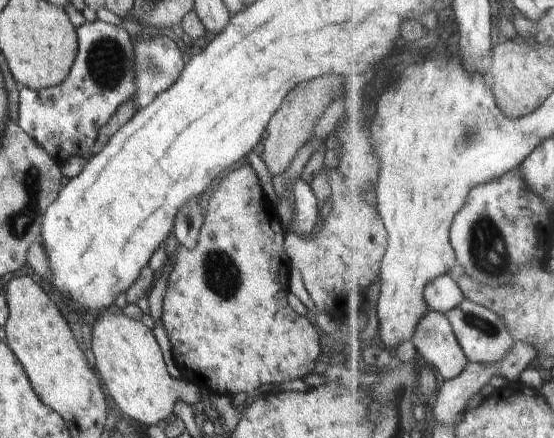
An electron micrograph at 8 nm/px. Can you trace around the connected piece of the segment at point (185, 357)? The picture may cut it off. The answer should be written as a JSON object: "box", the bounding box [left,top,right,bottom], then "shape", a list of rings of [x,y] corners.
{"box":[162,164,325,397],"shape":[[[250,164],[230,171],[224,179],[219,179],[211,187],[210,200],[208,201],[208,212],[205,216],[201,231],[199,232],[198,244],[193,249],[178,247],[173,253],[172,271],[168,275],[166,283],[166,295],[164,295],[164,310],[162,315],[162,327],[168,334],[172,355],[180,369],[181,378],[184,381],[196,384],[200,389],[206,389],[220,396],[234,397],[242,393],[250,393],[258,389],[260,385],[280,385],[286,381],[298,380],[314,372],[315,366],[324,356],[325,345],[322,341],[323,323],[312,317],[301,317],[296,314],[288,303],[289,273],[291,264],[284,250],[284,239],[286,231],[281,227],[276,207],[267,199],[257,173]]]}

